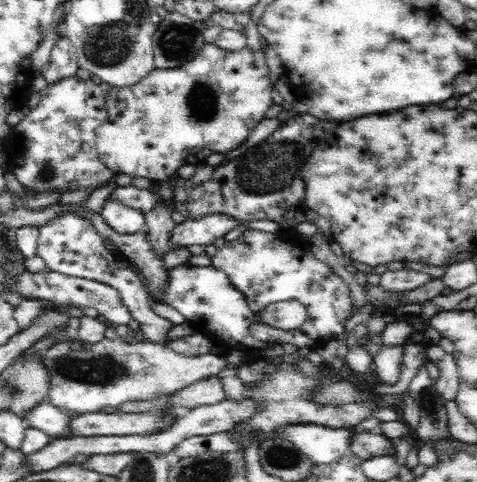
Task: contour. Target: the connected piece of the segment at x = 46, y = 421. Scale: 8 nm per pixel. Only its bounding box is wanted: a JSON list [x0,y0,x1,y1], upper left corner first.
[22,402,72,439]

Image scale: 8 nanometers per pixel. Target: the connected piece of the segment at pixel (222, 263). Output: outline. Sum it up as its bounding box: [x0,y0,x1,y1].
[211,227,350,352]

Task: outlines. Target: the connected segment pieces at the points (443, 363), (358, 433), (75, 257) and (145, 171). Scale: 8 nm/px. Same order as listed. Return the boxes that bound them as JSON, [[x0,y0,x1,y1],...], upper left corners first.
[[426,345,459,402],[348,427,394,460],[35,211,175,345],[95,42,273,182]]

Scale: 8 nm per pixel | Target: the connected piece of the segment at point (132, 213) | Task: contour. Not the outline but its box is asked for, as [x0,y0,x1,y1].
[98,202,147,236]

